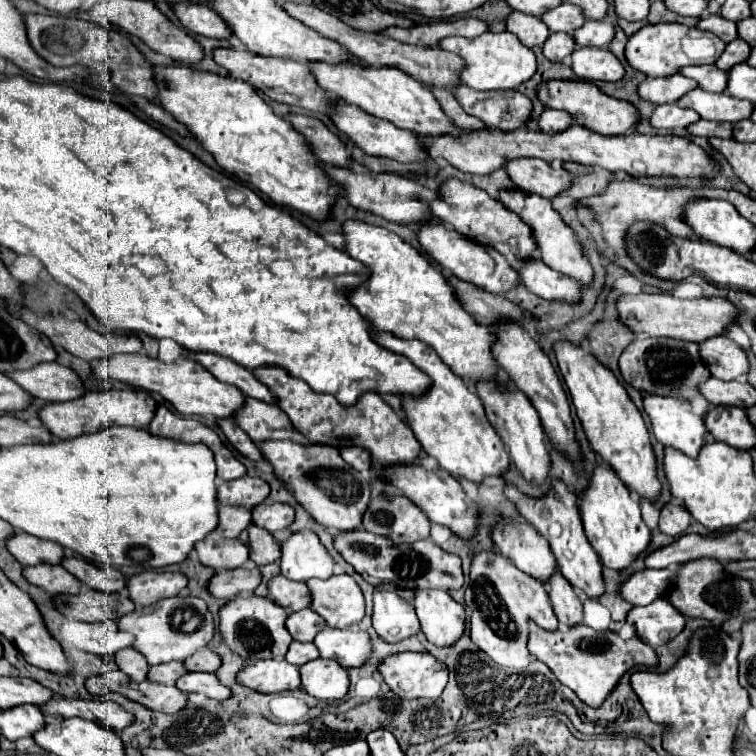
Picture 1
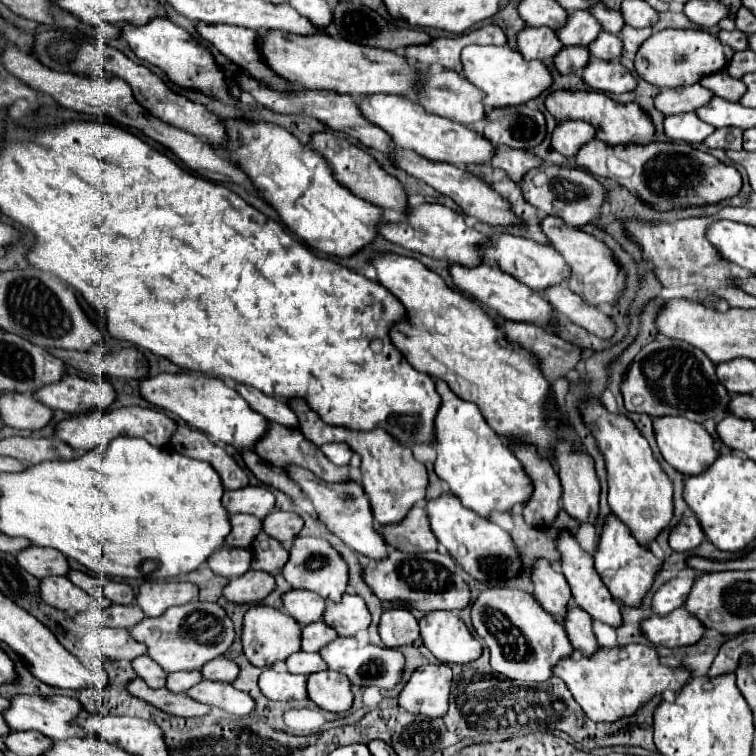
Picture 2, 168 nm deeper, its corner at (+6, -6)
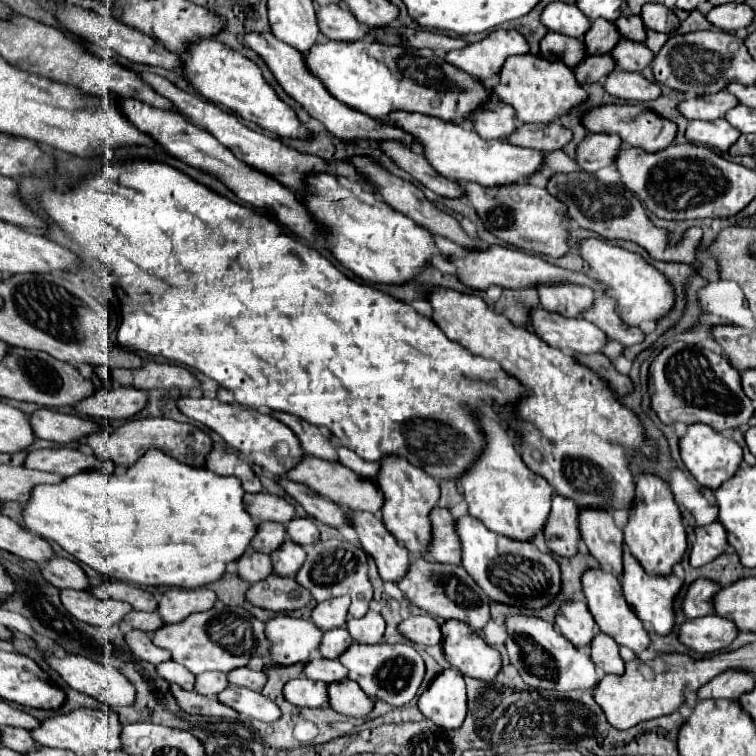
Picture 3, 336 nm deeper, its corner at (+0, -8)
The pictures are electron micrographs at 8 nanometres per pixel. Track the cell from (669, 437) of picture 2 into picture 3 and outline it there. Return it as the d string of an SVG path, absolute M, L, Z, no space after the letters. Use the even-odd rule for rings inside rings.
M691 424L687 434L681 436L681 458L689 472L695 476L695 480L711 490L717 490L723 482L735 476L739 466L743 464L743 448L733 440L727 438L713 428L707 428L707 424Z

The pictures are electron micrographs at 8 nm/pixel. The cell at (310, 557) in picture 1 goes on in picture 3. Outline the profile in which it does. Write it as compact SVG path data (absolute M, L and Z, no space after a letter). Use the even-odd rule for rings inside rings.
M327 540L327 542L319 542L315 544L309 552L307 552L307 560L303 564L303 568L297 572L295 580L299 584L303 584L317 602L323 600L331 600L337 596L351 596L351 608L349 614L353 618L363 618L369 610L369 602L373 600L373 586L369 582L369 564L367 564L367 554L361 548L359 542L351 544L351 542L337 542L337 540Z

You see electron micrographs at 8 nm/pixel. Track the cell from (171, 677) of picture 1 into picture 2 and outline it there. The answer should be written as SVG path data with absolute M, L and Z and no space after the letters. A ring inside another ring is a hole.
M191 670L191 672L171 672L167 676L165 686L171 692L185 692L189 686L195 686L197 682L201 682L201 672L199 670Z

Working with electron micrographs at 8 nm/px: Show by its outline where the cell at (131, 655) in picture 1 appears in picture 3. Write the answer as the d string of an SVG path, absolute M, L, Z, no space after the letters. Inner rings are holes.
M173 660L159 664L159 666L157 666L157 672L159 672L165 680L169 680L169 682L173 682L173 684L181 684L181 686L187 688L187 690L193 690L193 686L195 686L195 674L189 672L183 664L177 664L177 662L173 662Z

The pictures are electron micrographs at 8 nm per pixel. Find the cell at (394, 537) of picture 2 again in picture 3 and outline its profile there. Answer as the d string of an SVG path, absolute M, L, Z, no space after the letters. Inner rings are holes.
M435 508L431 512L431 522L435 528L435 540L431 542L429 558L439 560L443 564L459 564L461 562L461 540L455 530L455 518L445 508Z

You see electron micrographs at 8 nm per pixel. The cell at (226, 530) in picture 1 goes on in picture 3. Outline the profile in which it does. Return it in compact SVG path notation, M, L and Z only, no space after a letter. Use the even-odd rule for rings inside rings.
M263 522L259 526L257 538L253 540L253 550L263 552L263 554L271 554L275 550L279 550L287 540L287 530L285 524L279 522Z

